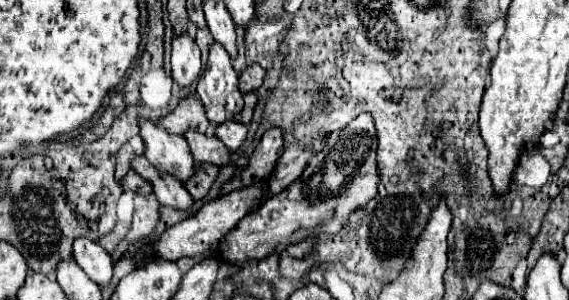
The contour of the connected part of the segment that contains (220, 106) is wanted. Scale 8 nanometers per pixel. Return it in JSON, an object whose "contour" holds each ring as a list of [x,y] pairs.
{"contour":[[[215,43],[209,51],[207,67],[197,83],[197,95],[203,101],[209,121],[217,125],[231,121],[243,109],[243,93],[239,91],[237,71],[219,43]]]}

